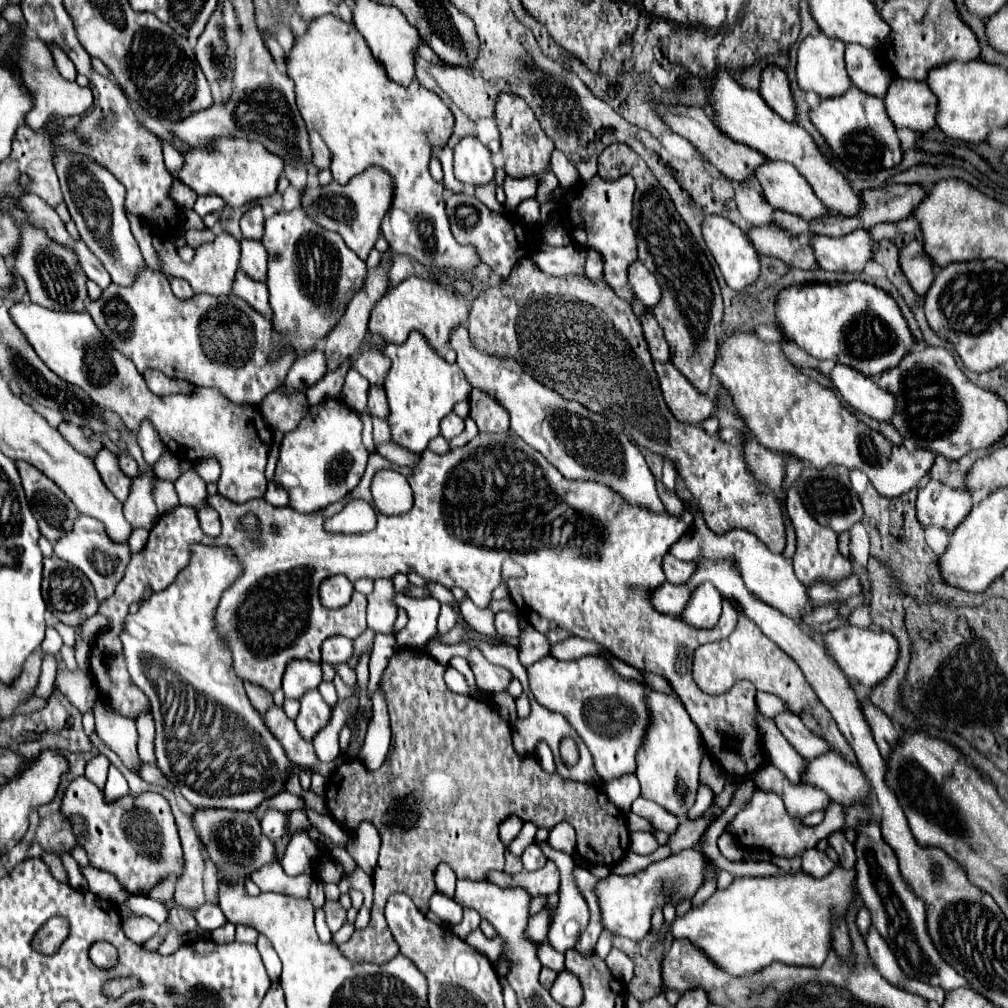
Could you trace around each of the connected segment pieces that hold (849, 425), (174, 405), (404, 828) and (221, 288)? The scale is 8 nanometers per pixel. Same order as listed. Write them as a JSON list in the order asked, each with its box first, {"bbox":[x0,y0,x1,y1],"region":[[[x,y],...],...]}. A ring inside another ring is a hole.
[{"bbox":[711,330,935,498],"region":[[[745,330],[727,332],[725,340],[717,346],[717,358],[711,366],[711,372],[721,380],[723,388],[731,394],[735,410],[745,422],[749,434],[755,440],[759,440],[759,444],[763,444],[765,448],[775,448],[777,452],[793,454],[799,460],[809,460],[819,470],[825,468],[827,464],[843,464],[847,468],[859,468],[869,476],[871,484],[881,496],[893,498],[893,496],[901,496],[903,492],[909,492],[911,488],[919,484],[919,480],[931,470],[935,462],[935,452],[927,452],[923,448],[909,452],[903,446],[889,444],[889,440],[885,440],[879,432],[867,428],[839,402],[833,390],[811,380],[785,358],[783,342],[767,344],[753,330],[751,332],[745,332]]]},{"bbox":[9,300,273,504],"region":[[[21,300],[9,310],[13,322],[25,334],[41,360],[65,382],[81,386],[95,404],[113,410],[131,430],[139,430],[143,418],[149,418],[161,440],[177,458],[203,460],[217,458],[221,475],[217,488],[227,500],[243,504],[253,498],[263,498],[267,478],[267,448],[273,444],[273,432],[265,424],[257,406],[235,404],[217,388],[197,388],[189,394],[155,396],[149,392],[143,376],[135,366],[119,356],[119,352],[97,330],[87,312],[55,312]]]},{"bbox":[325,648,629,964],"region":[[[401,648],[393,658],[391,662],[387,664],[387,670],[383,670],[383,676],[381,676],[381,682],[379,682],[379,688],[387,700],[387,708],[389,708],[389,716],[393,716],[393,722],[391,722],[391,728],[393,730],[399,730],[399,742],[401,742],[401,750],[399,752],[393,752],[395,750],[395,740],[391,744],[391,750],[389,750],[389,758],[383,762],[383,766],[375,772],[371,772],[361,760],[351,760],[351,762],[345,762],[341,764],[329,778],[327,782],[327,792],[325,792],[325,798],[327,798],[327,808],[331,812],[331,816],[345,828],[345,830],[355,830],[359,828],[361,822],[371,822],[377,830],[379,830],[379,836],[381,836],[381,852],[379,852],[379,862],[375,866],[375,872],[373,872],[373,886],[375,886],[375,900],[373,900],[373,910],[371,910],[371,922],[365,930],[359,930],[353,934],[353,938],[347,942],[347,944],[341,944],[339,950],[343,952],[343,956],[347,956],[349,960],[367,960],[371,964],[379,964],[379,962],[387,962],[387,960],[393,960],[397,954],[399,954],[399,946],[397,944],[389,944],[389,928],[387,928],[387,922],[385,922],[385,916],[383,916],[383,908],[385,908],[385,902],[391,894],[395,892],[405,892],[407,896],[413,898],[413,902],[417,904],[417,908],[421,912],[427,912],[429,910],[429,898],[433,896],[435,892],[435,868],[437,864],[441,862],[447,862],[457,878],[469,878],[469,880],[483,880],[485,874],[489,870],[503,870],[505,866],[505,852],[506,846],[501,844],[499,840],[499,824],[505,816],[509,814],[517,814],[521,820],[525,822],[535,822],[539,828],[545,828],[545,830],[551,830],[555,824],[559,822],[569,822],[575,832],[577,832],[577,852],[579,856],[589,862],[589,864],[601,864],[601,866],[611,866],[611,864],[617,864],[625,852],[627,852],[627,846],[629,846],[629,832],[627,832],[627,826],[625,826],[625,816],[621,810],[617,810],[615,804],[611,804],[611,800],[607,798],[605,792],[597,790],[593,784],[579,784],[579,782],[573,782],[573,780],[563,780],[561,776],[557,776],[555,772],[553,774],[547,774],[543,772],[541,764],[533,758],[533,756],[519,756],[513,748],[513,730],[511,730],[511,724],[501,718],[495,710],[493,704],[489,704],[487,700],[475,700],[471,696],[461,696],[453,690],[447,688],[445,680],[443,680],[443,674],[445,674],[445,666],[439,664],[437,660],[433,660],[427,652],[423,650],[415,650],[415,648]],[[439,774],[439,784],[433,786],[433,792],[425,792],[425,782],[427,778]]]},{"bbox":[153,232,239,296],"region":[[[219,232],[217,238],[211,244],[203,244],[197,248],[195,258],[187,264],[183,262],[177,252],[175,246],[165,240],[165,238],[153,238],[153,248],[157,250],[161,262],[163,262],[163,270],[167,276],[171,278],[183,278],[191,284],[191,288],[195,290],[195,294],[209,294],[209,296],[227,296],[231,294],[231,284],[235,282],[235,272],[239,270],[239,242],[227,234],[227,232]]]}]

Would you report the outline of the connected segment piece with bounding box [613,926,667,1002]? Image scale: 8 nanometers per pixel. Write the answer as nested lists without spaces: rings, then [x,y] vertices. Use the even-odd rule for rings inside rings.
[[[663,926],[661,940],[657,942],[653,934],[643,938],[637,944],[625,944],[625,938],[615,938],[613,946],[621,948],[635,964],[635,974],[629,982],[629,994],[635,996],[639,1002],[647,1002],[661,992],[661,972],[659,972],[659,962],[661,962],[661,952],[663,952],[663,938],[665,938],[667,926]]]

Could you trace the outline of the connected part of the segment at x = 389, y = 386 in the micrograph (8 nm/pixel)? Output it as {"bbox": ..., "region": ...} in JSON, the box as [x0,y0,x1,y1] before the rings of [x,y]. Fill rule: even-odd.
{"bbox":[381,332,473,454],"region":[[[411,332],[411,336],[399,346],[383,344],[381,352],[393,362],[385,380],[385,392],[391,408],[389,426],[393,442],[421,454],[427,448],[429,440],[439,434],[441,418],[447,416],[457,402],[467,400],[473,388],[471,384],[467,384],[463,370],[439,356],[435,348],[427,344],[421,332]]]}

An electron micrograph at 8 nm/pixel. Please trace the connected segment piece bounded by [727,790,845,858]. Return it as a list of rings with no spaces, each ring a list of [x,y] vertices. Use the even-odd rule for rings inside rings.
[[[755,790],[751,802],[729,822],[727,832],[731,832],[747,848],[763,848],[763,850],[771,852],[773,856],[795,858],[803,850],[815,848],[821,839],[827,838],[831,832],[839,830],[844,823],[845,813],[843,806],[839,803],[830,802],[821,824],[807,826],[799,818],[793,818],[787,814],[783,800],[777,794],[765,792],[765,790]]]

